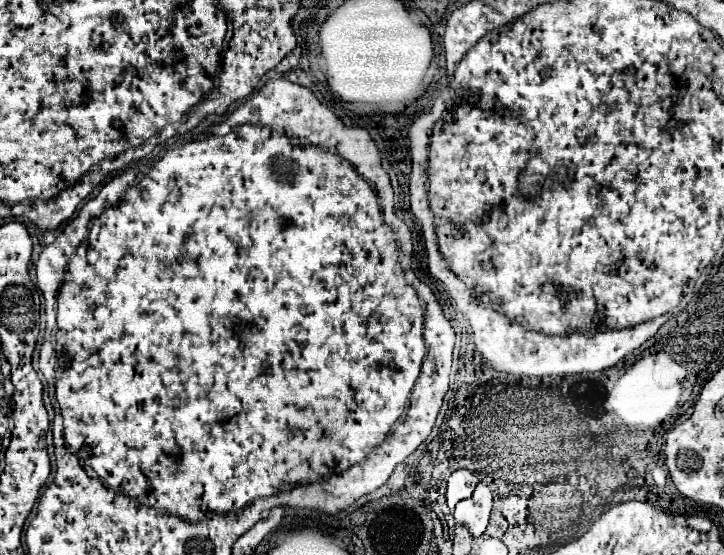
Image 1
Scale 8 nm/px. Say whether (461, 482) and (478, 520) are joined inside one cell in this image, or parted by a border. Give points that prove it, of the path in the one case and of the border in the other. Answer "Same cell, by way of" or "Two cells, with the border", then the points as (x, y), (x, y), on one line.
Two cells, with the border (453, 511), (458, 502), (461, 502), (462, 500), (465, 500), (466, 498), (472, 496), (479, 481)

